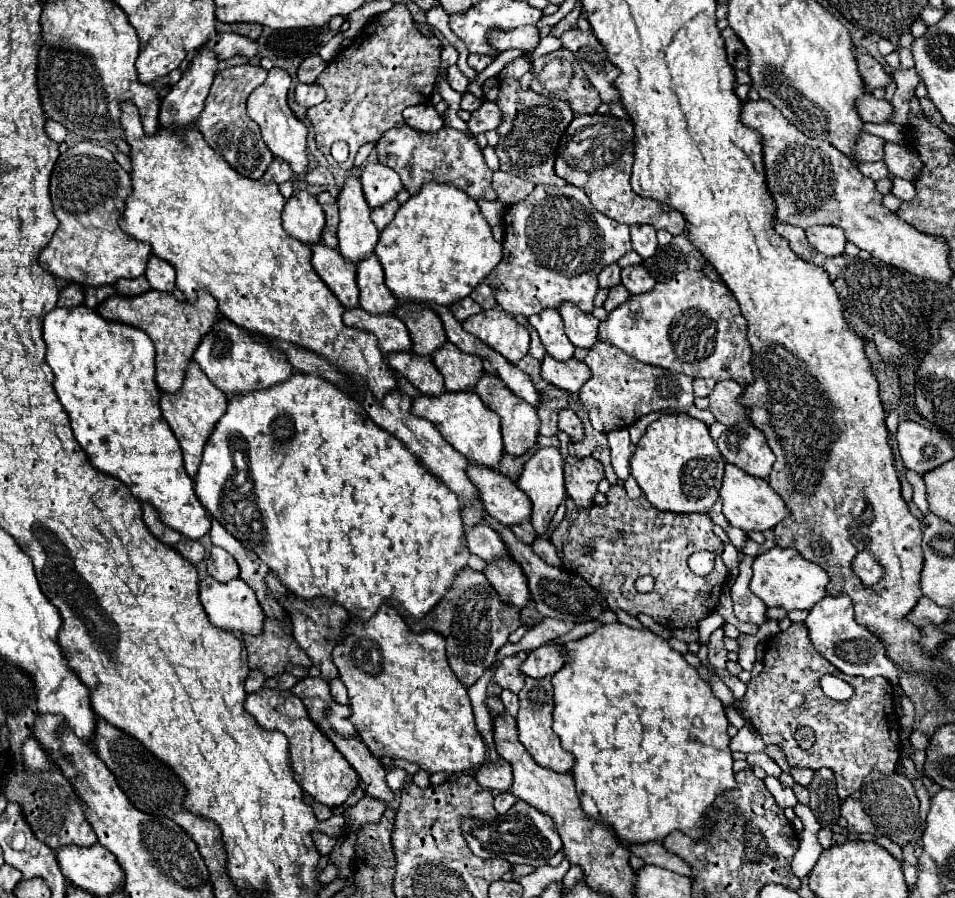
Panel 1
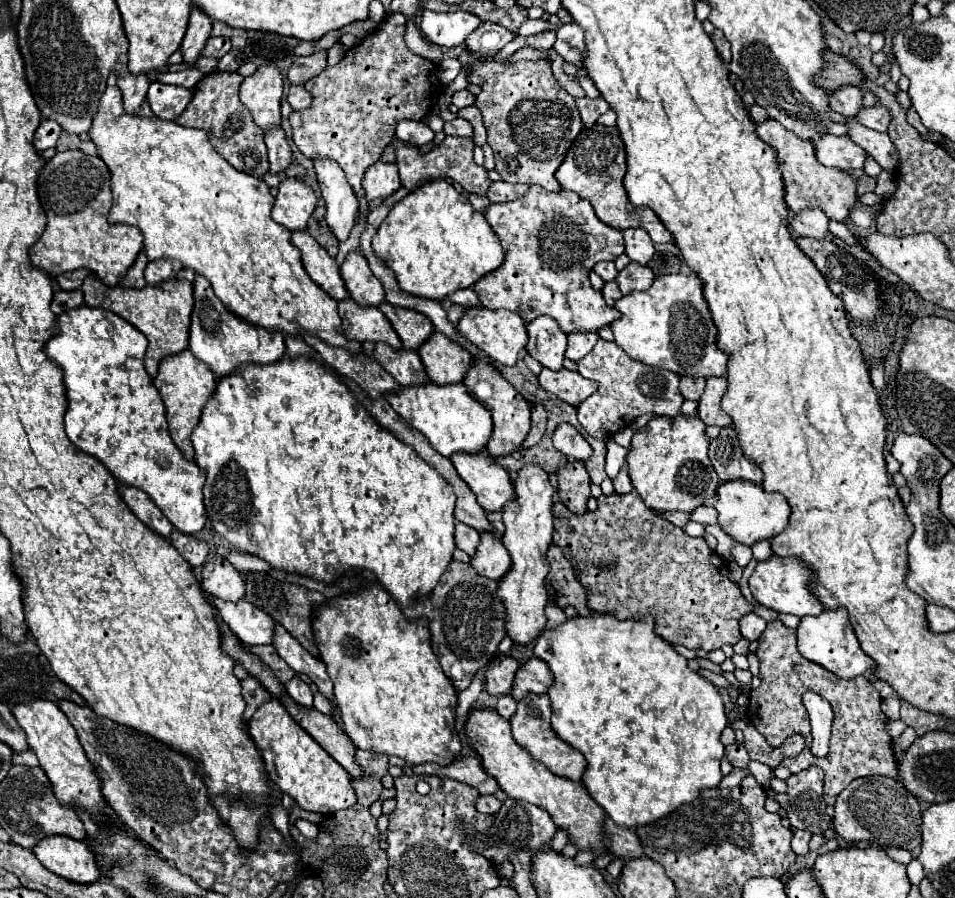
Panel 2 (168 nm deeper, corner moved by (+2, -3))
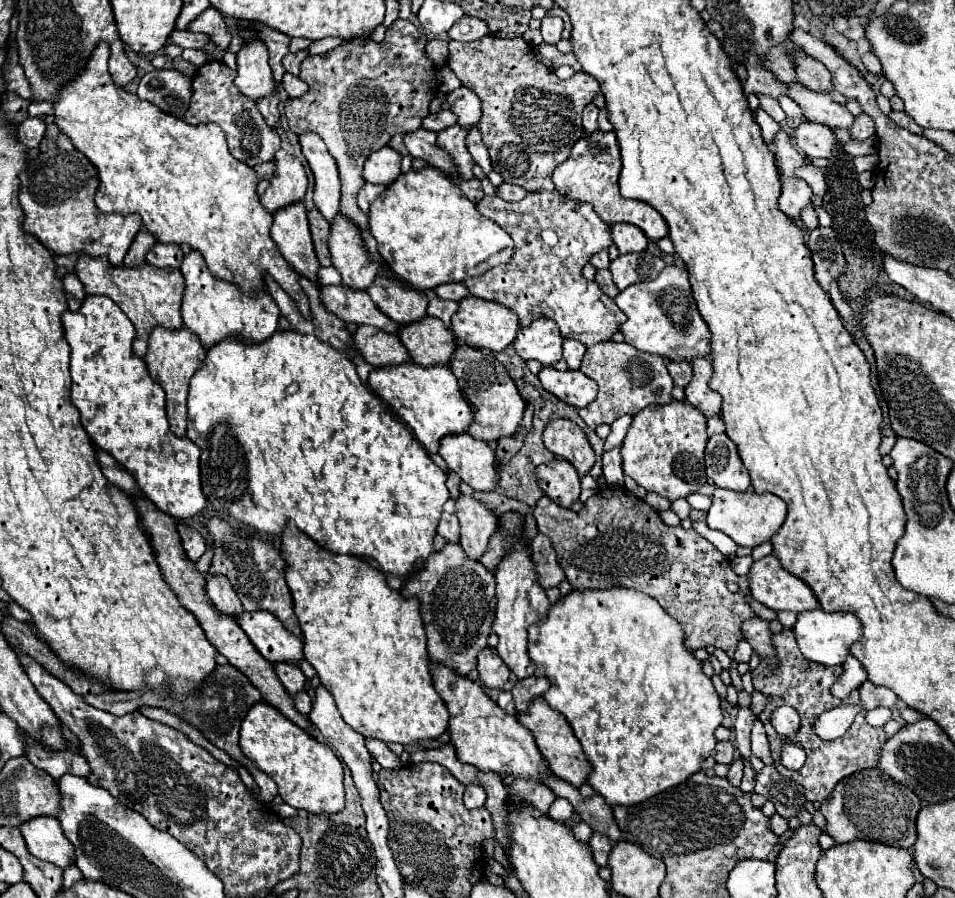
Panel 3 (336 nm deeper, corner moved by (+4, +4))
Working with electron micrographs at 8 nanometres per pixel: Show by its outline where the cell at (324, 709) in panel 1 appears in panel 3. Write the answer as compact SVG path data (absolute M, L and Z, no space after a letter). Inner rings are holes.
M275 664L275 672L277 672L279 680L283 682L285 690L291 696L299 694L305 688L305 676L297 666L293 666L293 664Z

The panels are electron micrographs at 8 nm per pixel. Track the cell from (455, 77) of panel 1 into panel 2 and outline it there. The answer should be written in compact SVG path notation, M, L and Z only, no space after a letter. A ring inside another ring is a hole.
M463 89L463 91L457 91L457 93L453 95L453 105L455 105L457 109L469 107L469 105L473 105L473 103L475 103L475 95L473 95L473 93L469 93L467 89Z

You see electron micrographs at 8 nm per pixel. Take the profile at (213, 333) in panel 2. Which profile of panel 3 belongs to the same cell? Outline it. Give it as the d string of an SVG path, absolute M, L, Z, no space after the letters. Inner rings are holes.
M191 252L189 256L183 258L181 272L185 276L185 296L183 296L183 306L181 306L183 324L201 340L201 344L207 350L233 336L243 342L255 344L255 342L265 342L277 332L279 308L275 306L269 294L247 296L235 284L215 278L207 270L203 256L199 252Z

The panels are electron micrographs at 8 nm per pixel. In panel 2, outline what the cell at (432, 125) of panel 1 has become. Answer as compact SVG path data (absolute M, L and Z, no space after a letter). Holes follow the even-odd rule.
M401 121L397 125L397 139L407 145L423 147L435 139L435 133L423 121Z

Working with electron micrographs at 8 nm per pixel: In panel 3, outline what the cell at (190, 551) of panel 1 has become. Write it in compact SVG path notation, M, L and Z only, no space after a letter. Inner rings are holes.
M177 524L177 530L179 530L179 536L181 536L181 542L183 542L183 548L185 548L187 556L193 562L197 562L203 556L203 552L207 550L203 536L195 528L185 526L185 524Z

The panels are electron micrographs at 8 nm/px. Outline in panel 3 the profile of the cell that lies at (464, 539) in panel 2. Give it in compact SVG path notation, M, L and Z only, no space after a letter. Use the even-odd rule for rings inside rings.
M443 512L441 522L439 522L439 534L447 540L447 542L459 542L459 520L455 514L447 514Z

